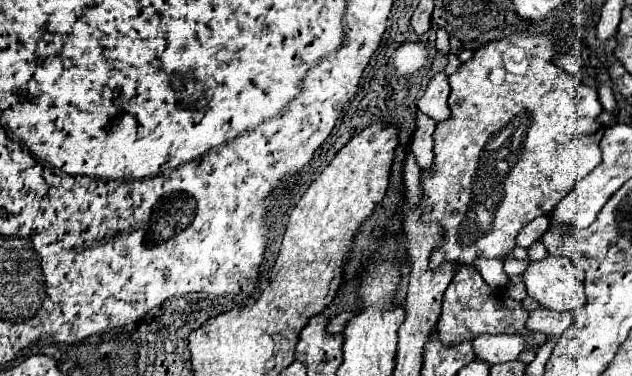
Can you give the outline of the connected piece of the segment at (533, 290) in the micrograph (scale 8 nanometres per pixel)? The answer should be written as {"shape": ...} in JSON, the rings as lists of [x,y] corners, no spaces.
{"shape":[[[547,256],[539,262],[531,262],[529,268],[523,272],[523,282],[527,286],[527,294],[535,298],[539,304],[543,304],[549,310],[557,312],[577,312],[581,306],[585,306],[585,292],[583,292],[583,278],[585,272],[577,268],[569,258],[565,256]]]}

